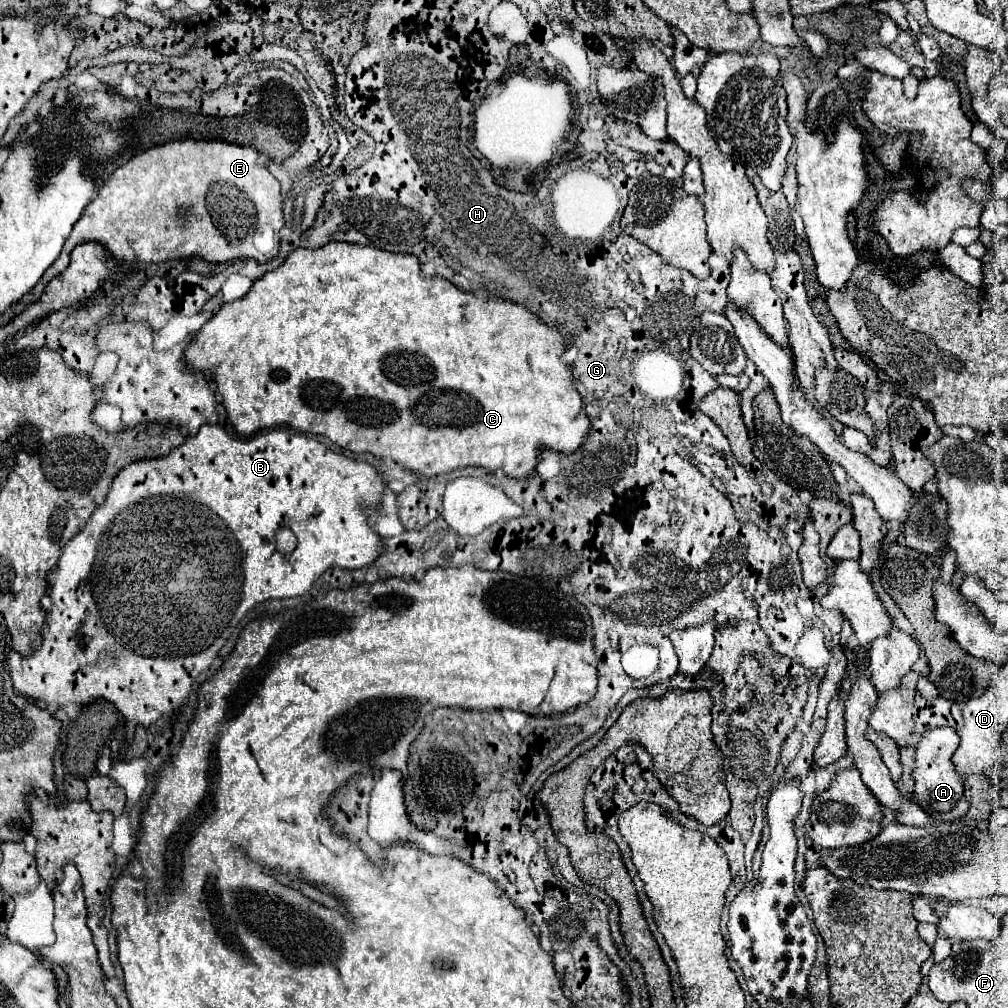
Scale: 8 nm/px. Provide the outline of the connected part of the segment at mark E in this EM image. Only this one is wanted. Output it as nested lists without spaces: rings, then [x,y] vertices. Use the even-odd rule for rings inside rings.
[[[202,140],[168,142],[132,156],[110,174],[98,196],[84,208],[62,248],[60,258],[44,272],[44,278],[54,278],[60,274],[70,262],[72,248],[84,242],[98,242],[120,264],[162,264],[172,258],[204,258],[208,262],[254,258],[264,264],[278,254],[278,232],[282,226],[280,184],[266,170],[266,158],[262,158],[262,154],[254,148]]]

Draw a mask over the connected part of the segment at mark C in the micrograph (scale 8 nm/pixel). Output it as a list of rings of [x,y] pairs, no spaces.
[[[330,242],[322,248],[308,250],[298,248],[288,254],[284,264],[272,272],[266,272],[258,278],[248,294],[240,300],[224,304],[194,336],[186,348],[188,370],[210,376],[216,384],[216,394],[222,396],[222,404],[236,432],[250,436],[262,428],[286,426],[296,432],[330,438],[340,448],[346,448],[354,454],[368,452],[378,458],[390,458],[396,464],[402,464],[410,472],[432,478],[438,474],[450,474],[458,468],[480,466],[488,474],[502,470],[512,478],[526,478],[536,466],[536,456],[540,448],[552,448],[564,454],[576,452],[584,442],[584,436],[590,430],[590,420],[580,408],[580,394],[576,390],[570,368],[560,360],[564,352],[564,338],[558,330],[544,326],[536,314],[526,308],[498,298],[478,298],[468,292],[456,290],[454,284],[436,276],[424,278],[420,274],[420,262],[412,254],[392,254],[378,248],[368,248],[348,242]]]

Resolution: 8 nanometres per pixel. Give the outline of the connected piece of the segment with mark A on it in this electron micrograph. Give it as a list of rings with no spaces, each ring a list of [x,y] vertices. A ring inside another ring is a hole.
[[[944,726],[944,728],[924,732],[916,746],[916,768],[912,772],[916,780],[914,786],[916,804],[934,820],[940,822],[958,822],[970,810],[970,802],[964,796],[964,778],[962,774],[958,774],[956,764],[952,762],[958,744],[960,744],[958,732],[952,730],[950,726]]]

